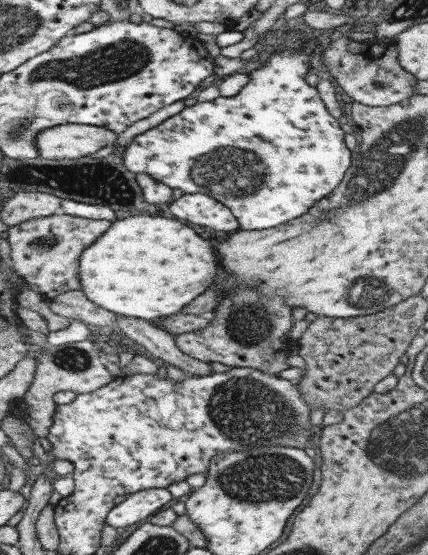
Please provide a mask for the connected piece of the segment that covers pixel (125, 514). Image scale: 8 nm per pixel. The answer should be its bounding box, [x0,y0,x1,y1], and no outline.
[106,488,173,528]

